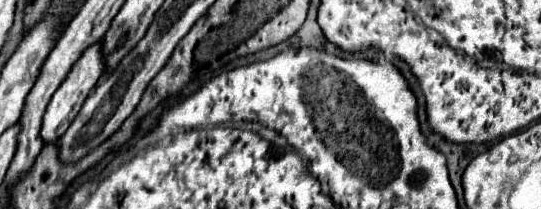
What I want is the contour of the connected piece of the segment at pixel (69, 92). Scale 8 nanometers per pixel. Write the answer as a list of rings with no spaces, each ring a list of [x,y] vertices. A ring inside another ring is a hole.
[[[102,42],[92,44],[90,48],[86,48],[86,52],[82,52],[82,56],[78,58],[78,64],[74,64],[74,68],[70,70],[70,76],[66,76],[66,80],[54,92],[54,96],[44,112],[44,122],[42,122],[42,132],[40,132],[44,142],[56,142],[68,130],[74,116],[82,108],[84,100],[90,96],[90,92],[98,84],[100,76],[102,76]]]

